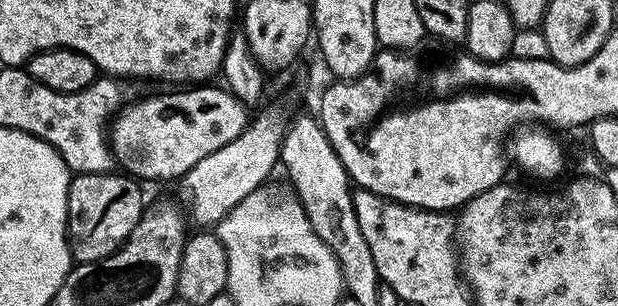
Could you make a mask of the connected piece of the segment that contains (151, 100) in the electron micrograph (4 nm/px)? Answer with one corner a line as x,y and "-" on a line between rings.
203,83
191,87
188,93
161,93
127,105
115,117
109,129
109,149
124,165
126,172
136,179
147,181
171,181
180,179
207,155
233,142
248,126
249,109
226,87
218,89
215,83

